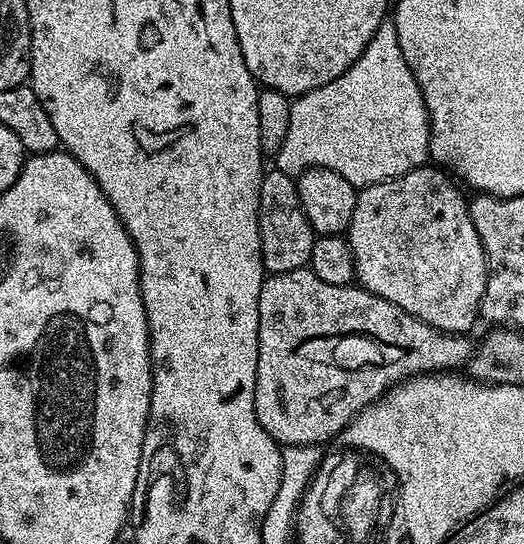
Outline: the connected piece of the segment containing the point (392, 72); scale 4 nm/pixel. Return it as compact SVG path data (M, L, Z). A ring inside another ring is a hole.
M385 20L373 40L369 40L365 52L337 80L329 80L329 84L321 84L321 88L313 88L313 92L305 92L292 101L289 132L285 135L285 144L273 156L273 166L292 176L314 166L325 168L337 172L337 176L345 176L356 188L362 188L413 172L428 161L430 152L431 117L427 114L423 92L405 60L394 21Z

